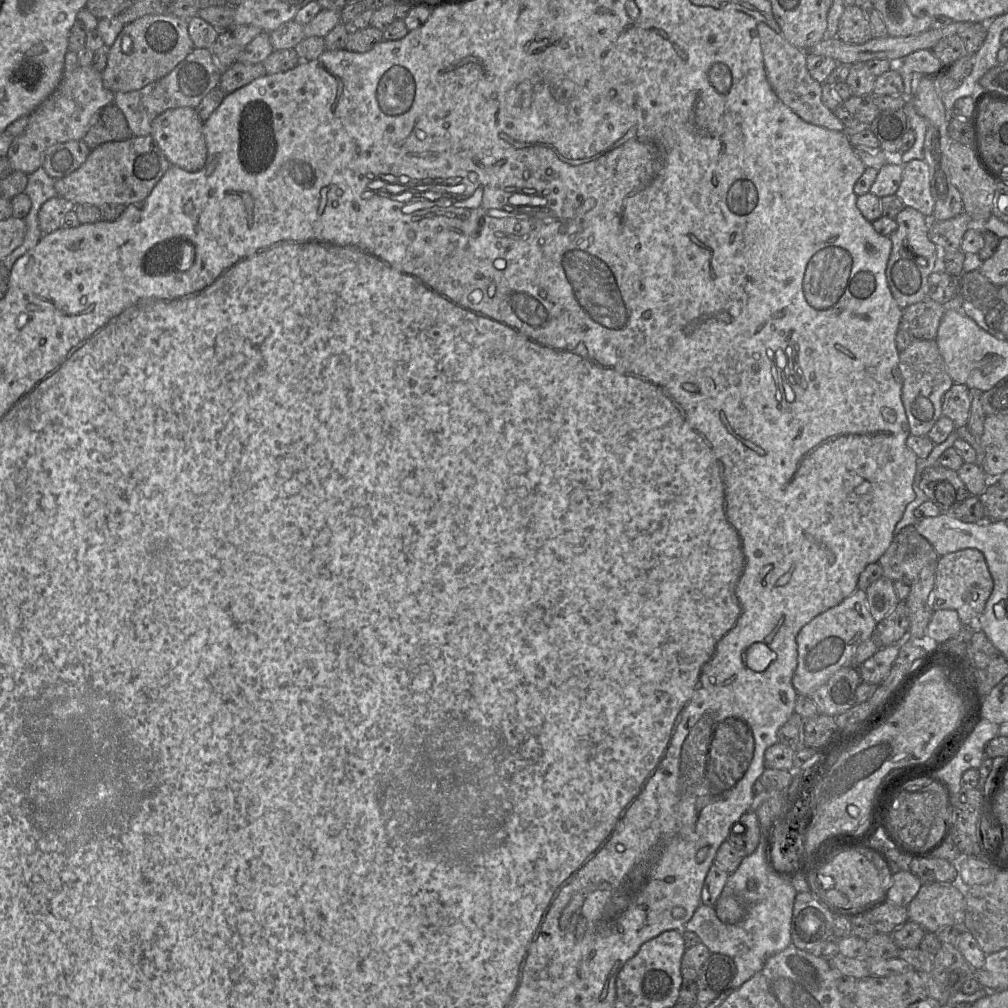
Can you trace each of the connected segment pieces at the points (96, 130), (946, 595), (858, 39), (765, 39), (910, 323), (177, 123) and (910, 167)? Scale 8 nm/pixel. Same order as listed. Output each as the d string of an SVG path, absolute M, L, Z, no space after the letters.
M113 102L95 113L82 141L92 150L104 143L123 141L130 137L132 134L127 120Z
M973 548L962 549L939 557L936 563L935 584L929 594L928 603L934 611L944 609L957 611L964 627L981 631L980 616L993 587L993 578L984 554Z
M846 6L839 20L836 37L849 44L864 44L873 38L871 25L863 8Z
M758 22L757 29L766 76L780 100L805 122L844 132L843 123L822 101L822 84L816 81L808 71L807 51L794 46L781 33L774 31L763 22Z
M931 299L902 309L900 330L908 331L915 339L935 340L946 307Z
M180 107L164 111L153 120L150 136L156 141L171 166L187 171L198 171L204 166L207 147L203 135L203 122L194 108Z
M914 159L903 166L903 178L895 193L903 204L932 218L934 200L930 190L930 172L925 160Z

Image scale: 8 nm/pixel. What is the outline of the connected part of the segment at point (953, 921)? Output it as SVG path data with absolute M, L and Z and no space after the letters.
M923 883L906 908L909 921L920 925L925 932L937 933L947 926L963 927L966 898L959 885Z

